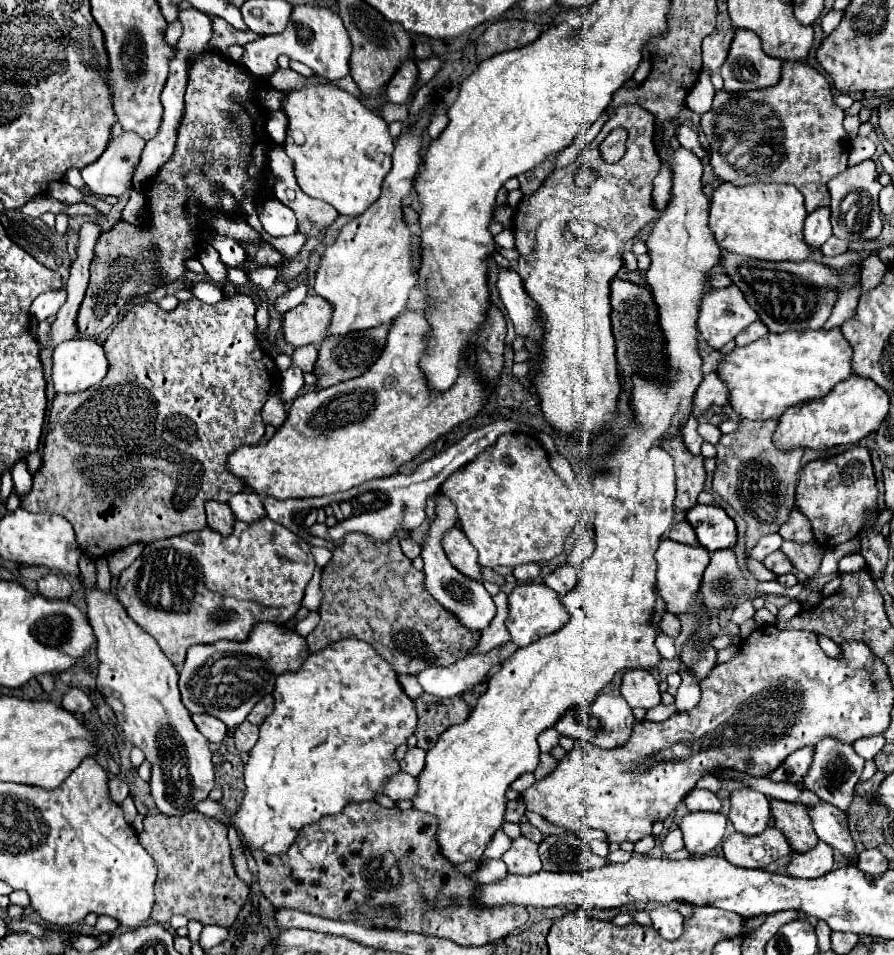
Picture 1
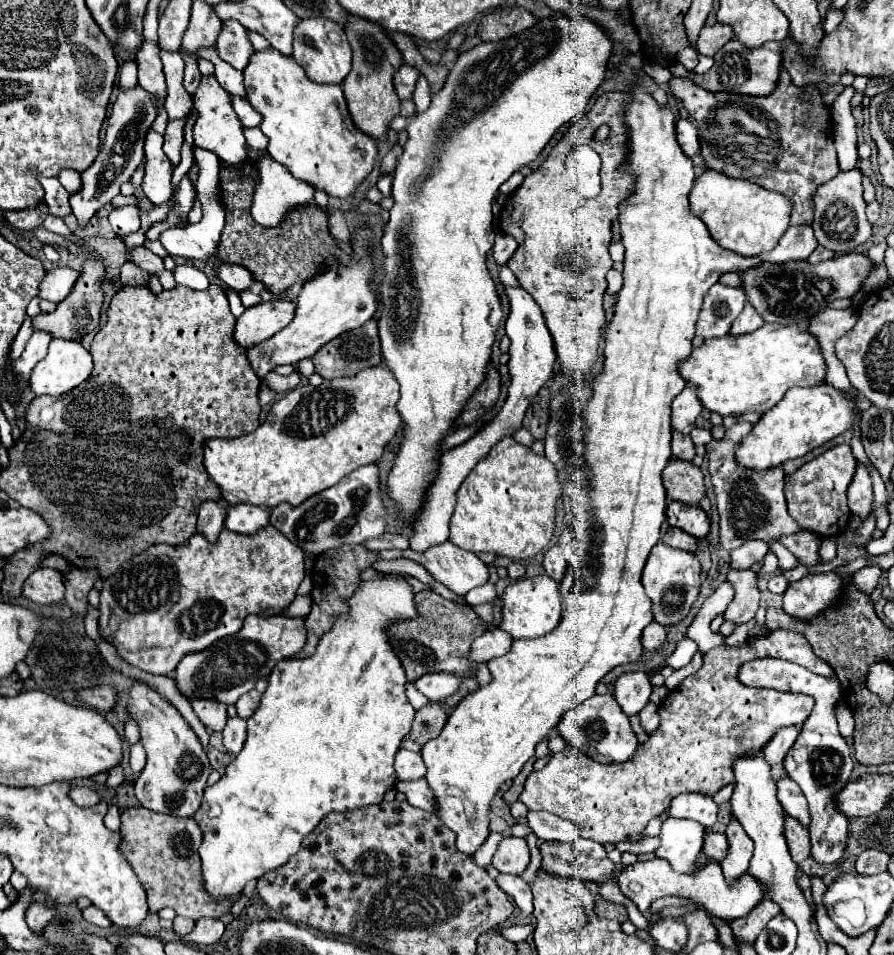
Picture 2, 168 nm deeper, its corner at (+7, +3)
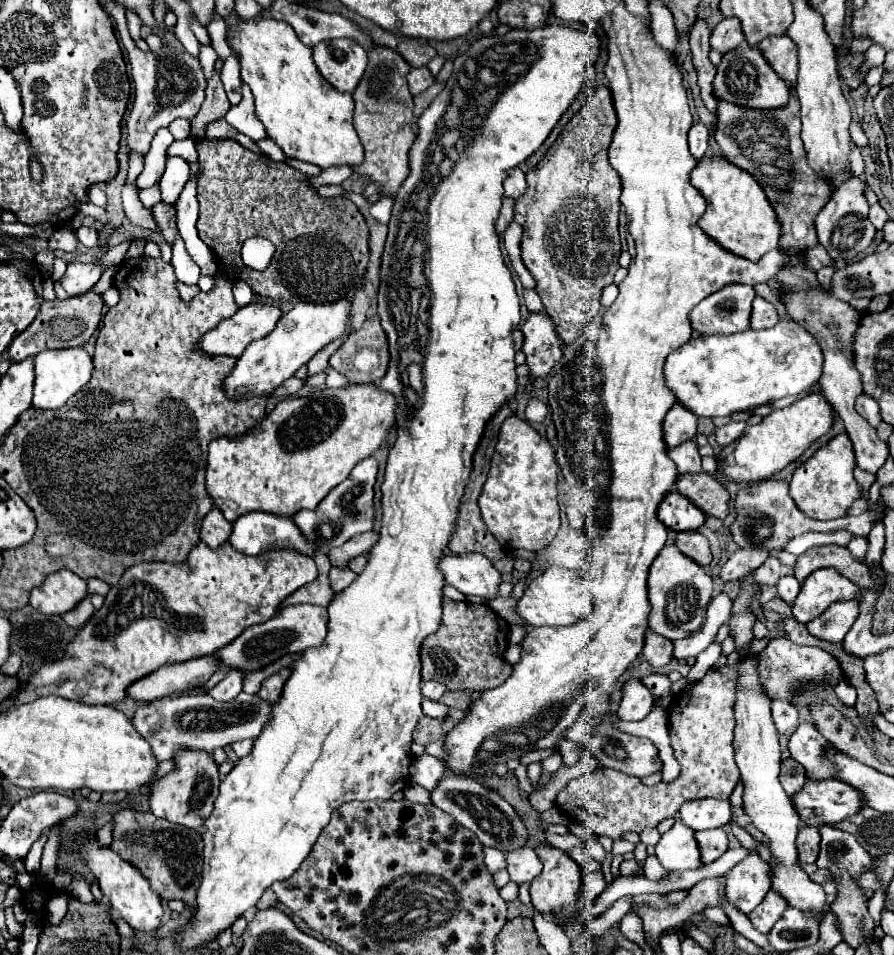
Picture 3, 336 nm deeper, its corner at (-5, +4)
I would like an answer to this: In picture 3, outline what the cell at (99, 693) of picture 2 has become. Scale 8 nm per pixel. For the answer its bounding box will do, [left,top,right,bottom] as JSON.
[126,656,216,702]

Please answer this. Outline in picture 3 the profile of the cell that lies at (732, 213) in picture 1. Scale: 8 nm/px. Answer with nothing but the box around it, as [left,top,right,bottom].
[692,158,780,262]

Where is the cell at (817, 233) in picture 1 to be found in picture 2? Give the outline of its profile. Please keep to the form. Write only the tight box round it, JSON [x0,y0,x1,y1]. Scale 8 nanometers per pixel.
[422,85,818,855]

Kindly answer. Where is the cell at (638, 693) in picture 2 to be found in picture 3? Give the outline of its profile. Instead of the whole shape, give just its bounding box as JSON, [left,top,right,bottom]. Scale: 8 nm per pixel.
[616,678,654,720]

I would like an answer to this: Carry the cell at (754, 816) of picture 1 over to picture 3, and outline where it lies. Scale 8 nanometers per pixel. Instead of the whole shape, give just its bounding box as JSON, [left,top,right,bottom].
[726,848,770,914]

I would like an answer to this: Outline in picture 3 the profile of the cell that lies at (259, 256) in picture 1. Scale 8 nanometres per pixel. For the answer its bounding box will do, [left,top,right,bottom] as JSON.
[190,140,368,302]

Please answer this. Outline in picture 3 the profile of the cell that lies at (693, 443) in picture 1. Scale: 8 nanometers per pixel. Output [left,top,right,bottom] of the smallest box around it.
[668,440,702,474]

